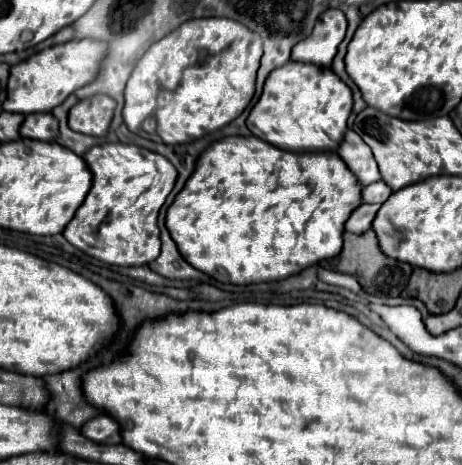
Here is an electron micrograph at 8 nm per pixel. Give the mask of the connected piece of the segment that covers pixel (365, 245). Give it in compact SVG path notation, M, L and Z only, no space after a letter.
M372 230L356 236L346 232L344 234L344 248L336 260L336 270L354 276L364 292L370 294L378 294L378 296L392 296L392 294L400 294L404 290L404 286L408 284L408 278L412 274L412 266L404 264L404 262L396 262L388 256L384 256L376 244L376 236Z

